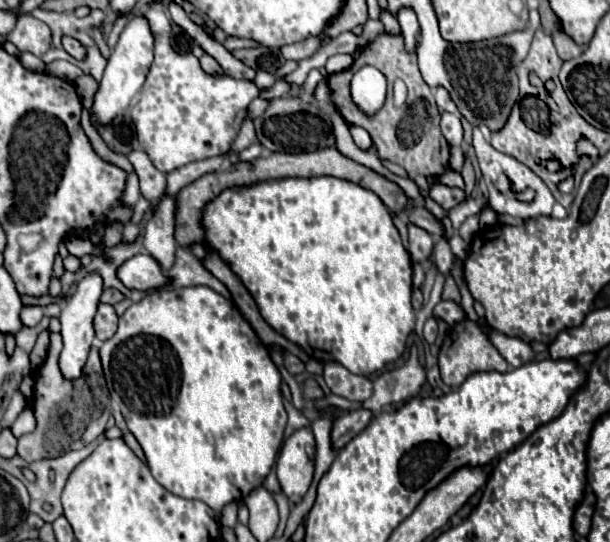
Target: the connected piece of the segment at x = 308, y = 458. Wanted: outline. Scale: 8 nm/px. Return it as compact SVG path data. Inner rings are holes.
M309 428L293 432L277 458L277 478L289 502L299 504L311 484L315 468L315 438Z

